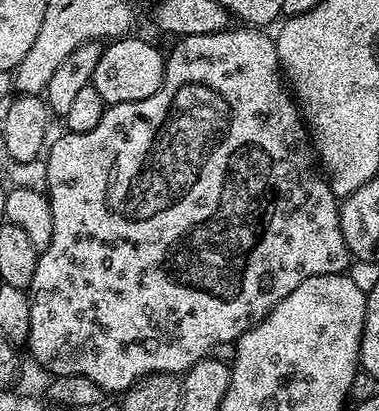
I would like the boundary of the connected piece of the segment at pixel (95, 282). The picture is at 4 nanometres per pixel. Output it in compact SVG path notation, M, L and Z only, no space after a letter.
M246 24L238 25L236 28L228 28L221 33L213 33L207 36L185 36L176 41L176 46L172 48L171 54L166 55L165 65L163 67L163 83L153 96L145 96L145 100L136 102L126 102L116 106L108 105L103 111L101 120L97 123L97 128L89 128L89 132L77 132L76 134L65 132L56 143L49 146L45 154L47 163L47 188L46 196L49 204L53 208L53 240L49 240L49 248L41 251L37 260L37 272L33 272L33 284L29 291L31 307L29 308L29 336L25 343L26 349L31 349L31 358L39 366L44 366L51 376L85 376L99 386L103 392L108 395L122 395L130 386L135 386L142 378L147 378L151 374L174 374L182 376L186 374L193 364L197 364L202 358L213 355L214 349L222 342L236 343L251 327L262 322L267 314L301 280L309 276L325 276L326 274L341 274L348 269L347 265L353 262L353 255L350 248L345 244L345 236L341 232L339 223L340 203L337 201L335 194L331 191L331 186L326 177L321 173L317 165L316 155L313 153L313 147L309 137L309 131L301 117L301 111L288 87L285 85L284 75L281 73L279 57L275 51L275 39L266 29L256 28Z

